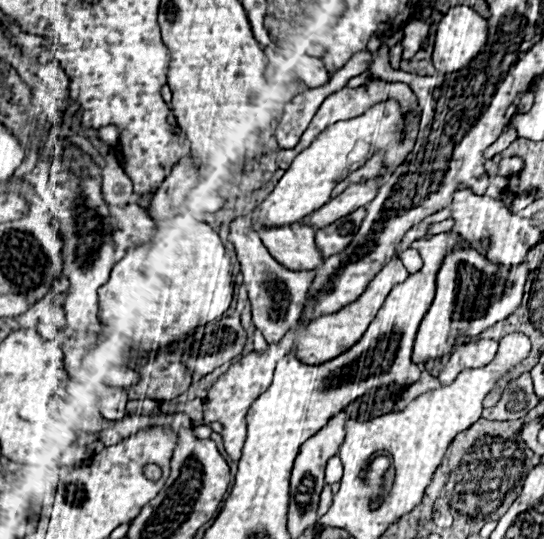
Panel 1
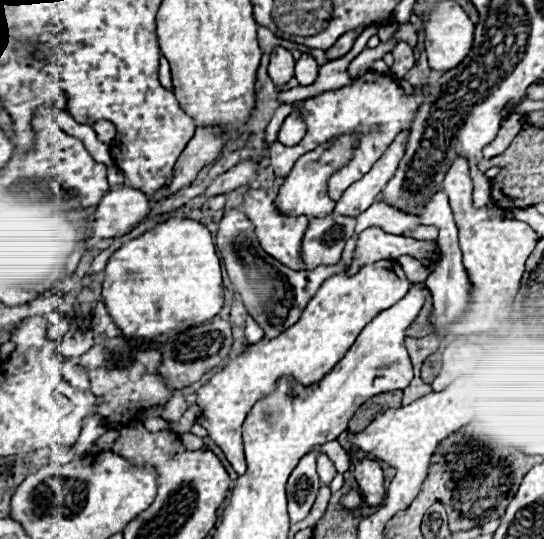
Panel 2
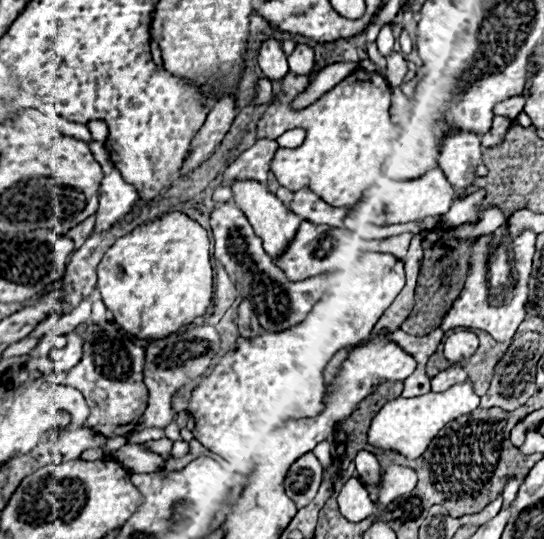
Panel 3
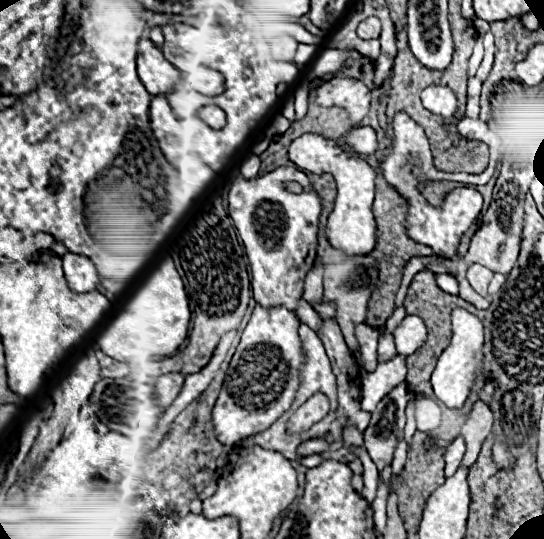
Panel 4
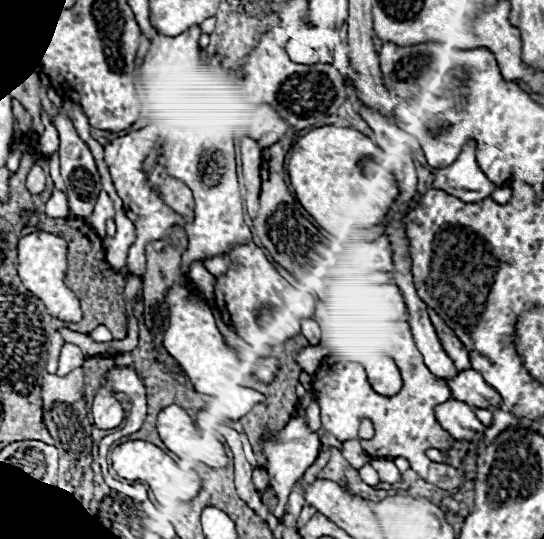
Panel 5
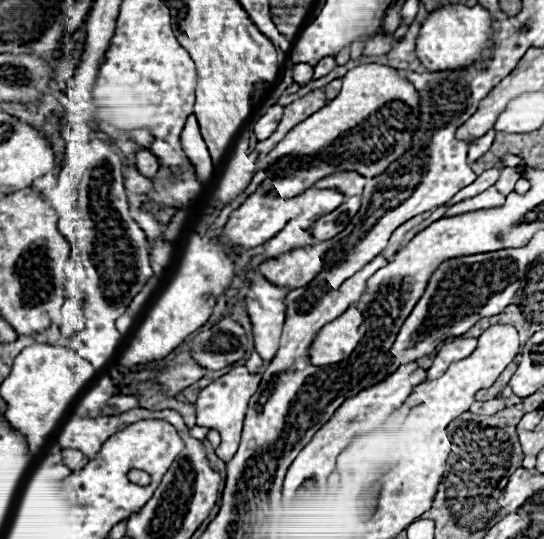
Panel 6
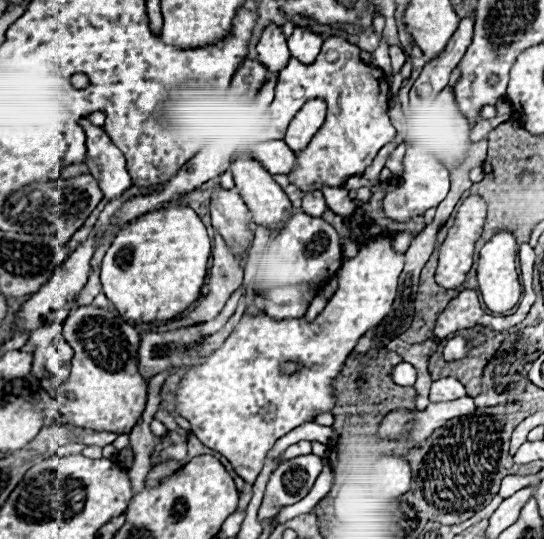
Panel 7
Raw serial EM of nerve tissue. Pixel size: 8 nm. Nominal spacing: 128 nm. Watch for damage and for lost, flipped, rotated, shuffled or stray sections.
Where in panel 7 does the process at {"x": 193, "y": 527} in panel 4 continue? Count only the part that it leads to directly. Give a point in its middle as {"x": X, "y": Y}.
{"x": 60, "y": 505}

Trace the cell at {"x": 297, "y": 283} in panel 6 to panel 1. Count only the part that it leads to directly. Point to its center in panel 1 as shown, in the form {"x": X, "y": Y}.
{"x": 294, "y": 247}

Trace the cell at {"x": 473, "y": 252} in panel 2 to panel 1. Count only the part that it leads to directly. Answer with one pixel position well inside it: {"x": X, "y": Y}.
{"x": 510, "y": 238}

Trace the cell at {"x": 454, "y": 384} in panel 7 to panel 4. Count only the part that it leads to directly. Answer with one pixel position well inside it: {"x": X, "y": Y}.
{"x": 479, "y": 277}

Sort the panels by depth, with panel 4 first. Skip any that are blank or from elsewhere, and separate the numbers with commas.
4, 5, 7, 3, 2, 1, 6

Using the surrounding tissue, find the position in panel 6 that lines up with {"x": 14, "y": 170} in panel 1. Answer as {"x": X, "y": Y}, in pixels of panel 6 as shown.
{"x": 27, "y": 175}

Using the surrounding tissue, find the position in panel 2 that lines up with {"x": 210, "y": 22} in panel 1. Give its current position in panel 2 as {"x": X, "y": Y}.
{"x": 213, "y": 17}

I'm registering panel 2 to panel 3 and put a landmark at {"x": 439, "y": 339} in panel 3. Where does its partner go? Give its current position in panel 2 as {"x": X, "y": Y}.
{"x": 436, "y": 344}

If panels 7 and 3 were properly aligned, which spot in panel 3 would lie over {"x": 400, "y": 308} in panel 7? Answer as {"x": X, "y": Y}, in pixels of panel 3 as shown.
{"x": 403, "y": 303}

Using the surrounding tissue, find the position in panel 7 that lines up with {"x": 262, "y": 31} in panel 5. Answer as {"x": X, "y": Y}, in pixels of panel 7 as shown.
{"x": 69, "y": 406}

